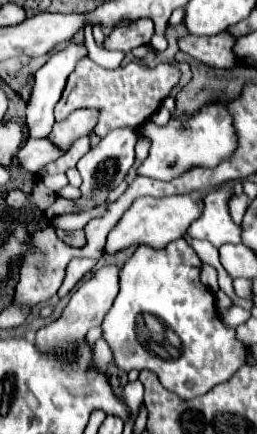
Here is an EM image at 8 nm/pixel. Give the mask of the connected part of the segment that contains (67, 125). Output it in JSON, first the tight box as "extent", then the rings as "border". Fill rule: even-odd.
{"extent":[49,108,97,148],"border":[[[81,108],[71,112],[65,120],[55,122],[53,132],[49,134],[49,138],[53,140],[53,144],[57,144],[59,148],[69,148],[71,142],[79,136],[91,134],[91,130],[97,124],[97,112],[89,110],[89,108]]]}

